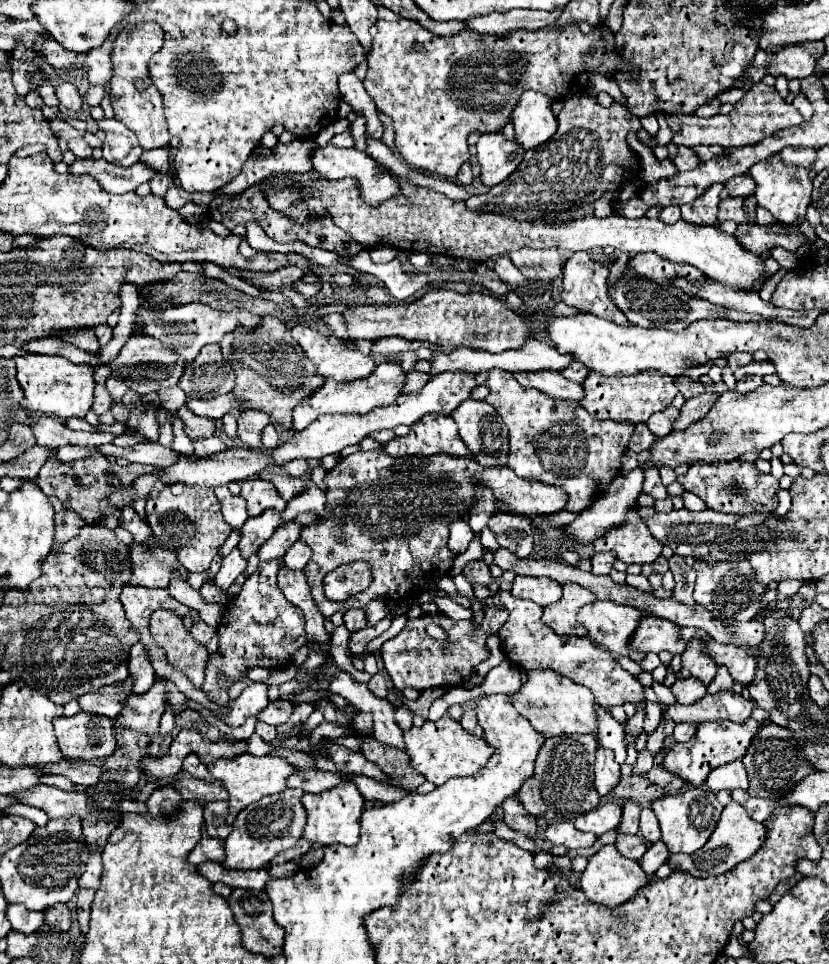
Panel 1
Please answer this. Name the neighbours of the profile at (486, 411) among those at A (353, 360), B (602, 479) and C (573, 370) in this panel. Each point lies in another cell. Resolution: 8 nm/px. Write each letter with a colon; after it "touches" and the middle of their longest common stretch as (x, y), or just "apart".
A: apart
B: touches (506, 427)
C: apart

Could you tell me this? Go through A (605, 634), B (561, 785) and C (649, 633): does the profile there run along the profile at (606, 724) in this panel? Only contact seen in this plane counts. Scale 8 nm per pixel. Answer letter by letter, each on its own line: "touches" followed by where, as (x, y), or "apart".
A: apart
B: touches (595, 740)
C: apart

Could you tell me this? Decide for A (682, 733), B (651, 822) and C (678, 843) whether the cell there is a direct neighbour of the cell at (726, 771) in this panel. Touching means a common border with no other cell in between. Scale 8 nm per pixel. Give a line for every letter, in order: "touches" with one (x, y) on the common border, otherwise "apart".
A: apart
B: apart
C: touches (709, 789)

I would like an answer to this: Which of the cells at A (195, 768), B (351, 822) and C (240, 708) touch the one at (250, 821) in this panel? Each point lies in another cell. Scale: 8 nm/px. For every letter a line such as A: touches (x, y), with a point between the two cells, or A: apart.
A: apart
B: touches (305, 813)
C: apart

